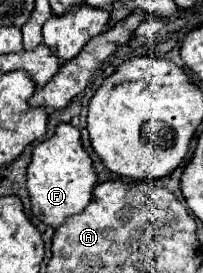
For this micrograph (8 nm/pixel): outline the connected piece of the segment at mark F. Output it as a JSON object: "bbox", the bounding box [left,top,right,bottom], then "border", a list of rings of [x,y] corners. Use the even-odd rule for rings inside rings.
{"bbox":[26,124,96,228],"border":[[[58,124],[56,134],[34,148],[32,162],[26,170],[26,190],[30,194],[32,214],[46,226],[58,228],[88,206],[94,186],[96,174],[90,156],[82,148],[80,130],[72,124]]]}

